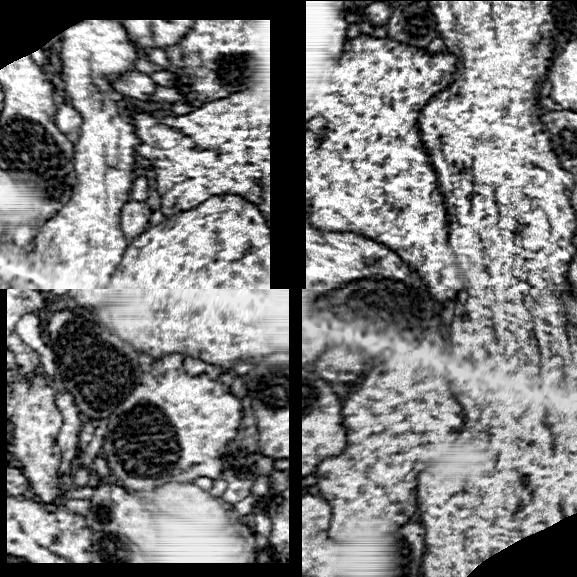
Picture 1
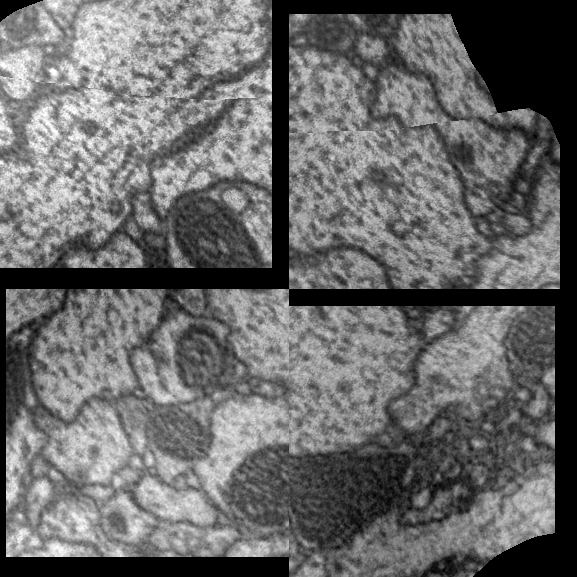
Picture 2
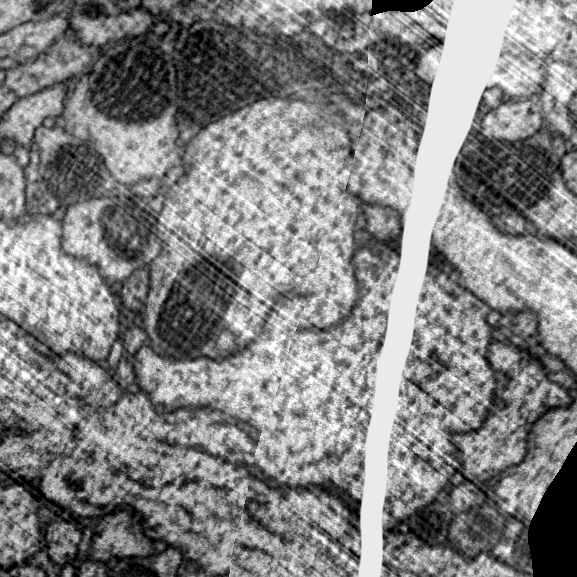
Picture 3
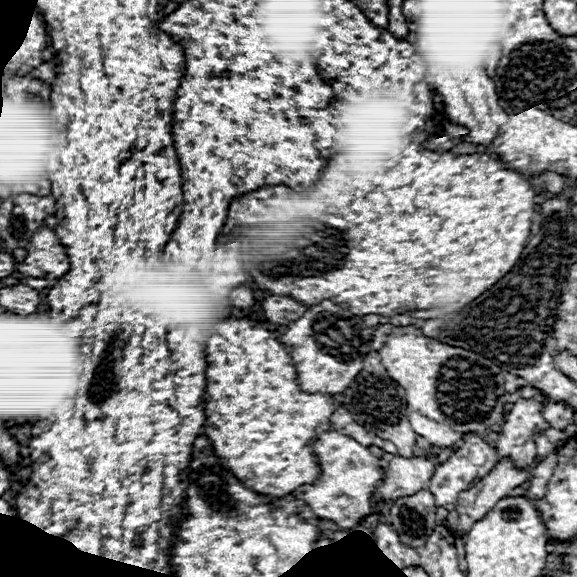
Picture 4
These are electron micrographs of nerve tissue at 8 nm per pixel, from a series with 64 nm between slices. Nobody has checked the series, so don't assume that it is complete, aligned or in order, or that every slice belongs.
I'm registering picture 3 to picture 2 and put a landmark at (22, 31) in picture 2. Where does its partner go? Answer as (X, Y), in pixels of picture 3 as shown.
(137, 570)

